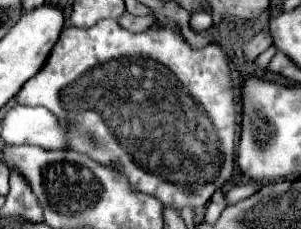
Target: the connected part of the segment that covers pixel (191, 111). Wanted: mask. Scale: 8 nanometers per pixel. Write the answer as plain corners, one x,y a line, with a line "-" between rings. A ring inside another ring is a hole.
101,20
89,30
79,30
79,28
69,26
61,32
61,38
53,46
47,64
31,80
27,80
23,84
21,92
17,94
17,102
25,104
25,106
43,106
43,108
51,110
59,118
61,126
69,132
69,148
71,150
79,150
101,164
109,164
111,168
125,172
129,182
133,184
133,188
137,188
139,192
145,192
145,194
155,194
155,196
159,196
159,200
163,204
173,204
173,208
177,208
177,210
181,210
183,206
193,206
193,208
207,206
213,192
217,188
221,188
225,182
229,182
229,178
233,174
235,130
237,130
237,114
239,112
237,112
237,88
233,84
227,54
219,44
209,44
201,50
193,50
175,28
153,26
145,32
133,34
133,32
121,28
117,24
117,20

